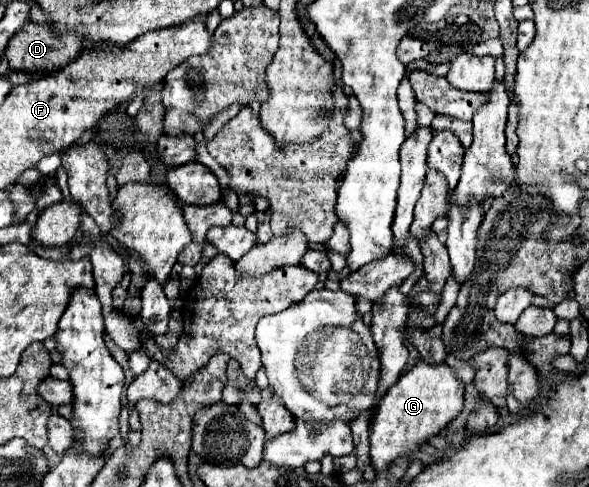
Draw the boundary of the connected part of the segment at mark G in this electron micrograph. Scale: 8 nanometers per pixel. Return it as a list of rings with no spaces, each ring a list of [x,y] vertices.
[[[419,359],[399,381],[385,393],[381,405],[375,407],[371,419],[371,465],[375,471],[383,471],[397,455],[411,455],[419,443],[425,443],[431,435],[455,419],[463,409],[465,383],[455,377],[455,369],[447,363],[431,363]]]

